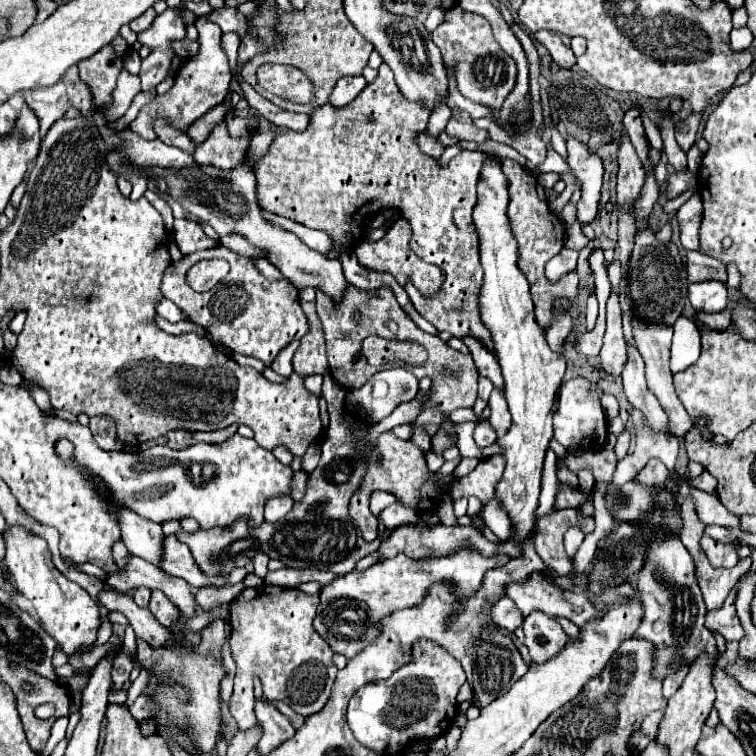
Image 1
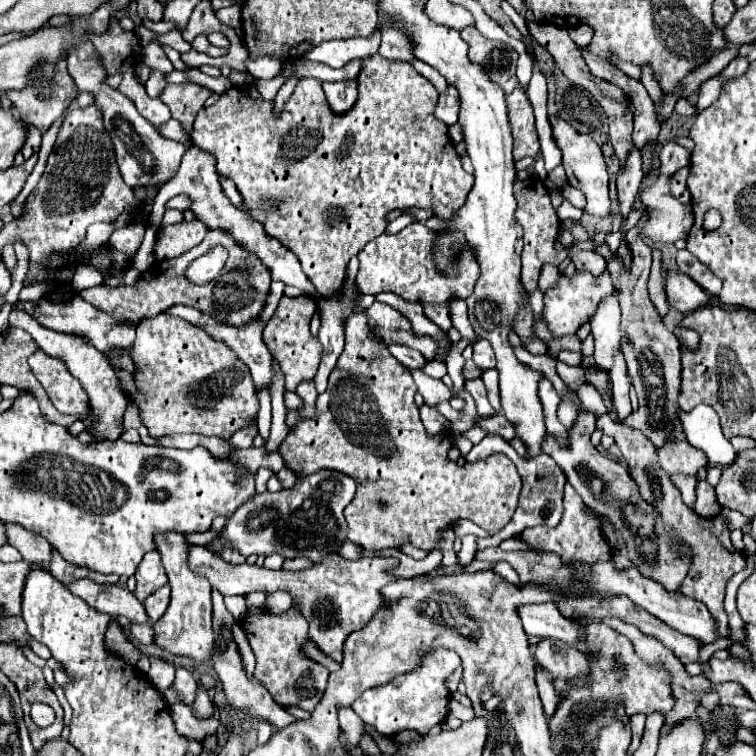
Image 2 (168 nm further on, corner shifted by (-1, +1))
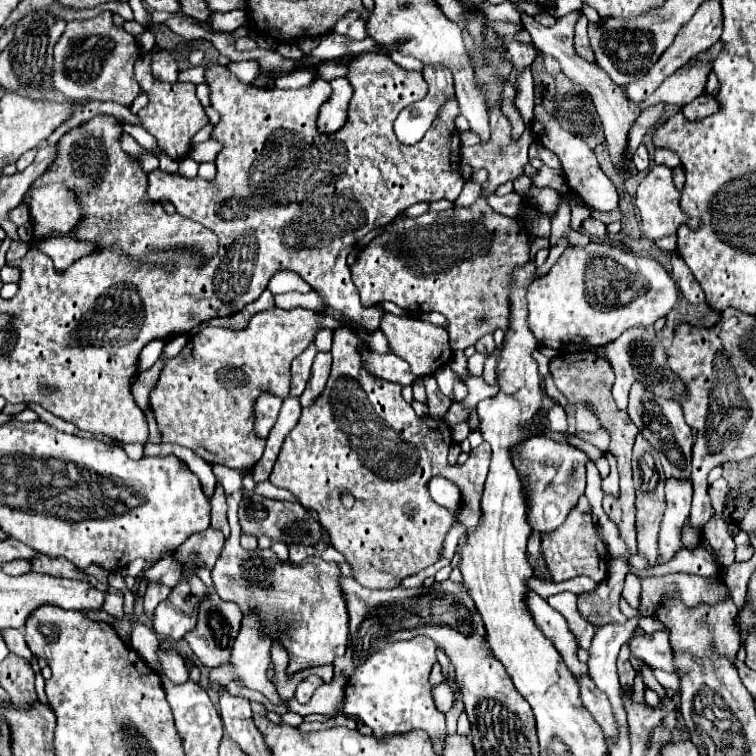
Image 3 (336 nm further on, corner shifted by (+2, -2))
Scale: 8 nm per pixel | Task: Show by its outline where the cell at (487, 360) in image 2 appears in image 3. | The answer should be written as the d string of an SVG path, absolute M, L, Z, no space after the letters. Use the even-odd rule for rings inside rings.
M488 333L481 337L475 344L477 353L483 353L483 355L491 355L496 350L496 344L493 339L493 334Z

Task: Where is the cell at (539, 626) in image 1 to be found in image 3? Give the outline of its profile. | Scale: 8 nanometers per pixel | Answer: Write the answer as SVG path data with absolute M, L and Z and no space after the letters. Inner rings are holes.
M581 675L577 677L579 683L579 695L583 705L589 709L589 713L595 717L595 721L601 725L605 739L613 739L615 737L615 721L611 717L611 705L607 701L607 695L603 691L597 689L595 681L591 681L589 675Z

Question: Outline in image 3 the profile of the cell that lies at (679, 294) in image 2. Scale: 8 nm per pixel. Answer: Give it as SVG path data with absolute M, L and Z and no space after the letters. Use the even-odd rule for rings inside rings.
M591 241L585 247L567 247L551 271L529 285L529 329L535 333L537 341L561 349L569 343L581 345L607 345L615 341L623 331L631 327L651 327L657 319L665 317L681 299L679 285L671 273L651 257L637 257L621 249L613 249L607 243Z

